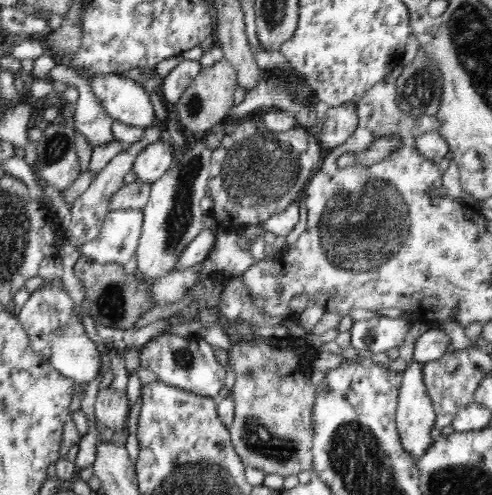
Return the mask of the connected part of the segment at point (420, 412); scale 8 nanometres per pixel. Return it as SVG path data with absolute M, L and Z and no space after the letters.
M412 360L403 370L395 414L396 428L400 435L402 448L414 457L414 462L416 462L416 464L420 455L434 440L434 438L431 437L431 432L435 425L435 410L433 409L432 399L424 386L424 379L422 379L422 366L422 363Z

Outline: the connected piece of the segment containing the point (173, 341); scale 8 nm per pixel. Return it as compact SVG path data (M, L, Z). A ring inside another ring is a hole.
M164 331L142 348L139 358L139 366L155 372L157 380L191 393L218 400L218 392L225 386L225 368L217 361L215 348L199 338L186 340Z

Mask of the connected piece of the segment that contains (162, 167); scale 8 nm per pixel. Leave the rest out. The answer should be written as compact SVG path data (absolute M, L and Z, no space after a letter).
M156 141L149 144L134 160L132 170L135 172L136 179L152 184L176 164L176 160L172 157L171 142Z

